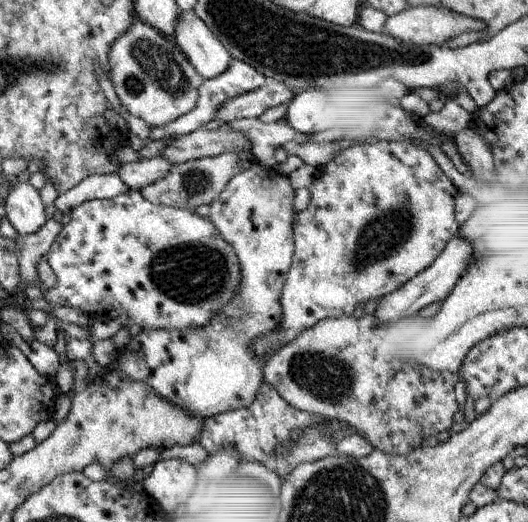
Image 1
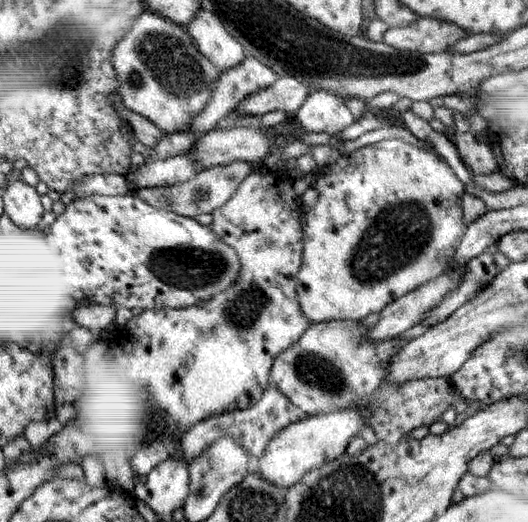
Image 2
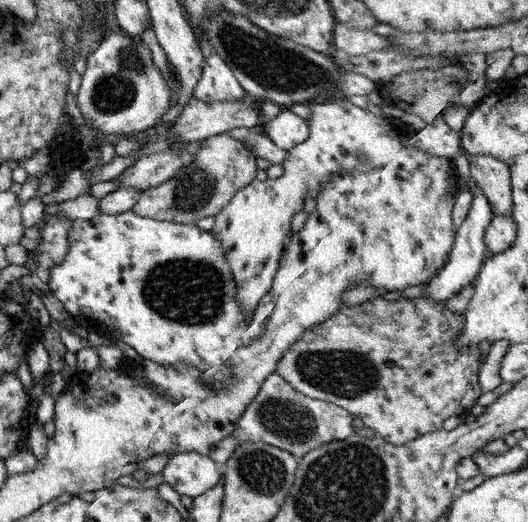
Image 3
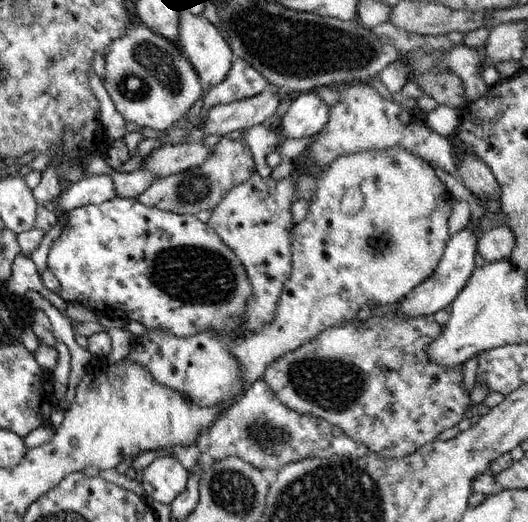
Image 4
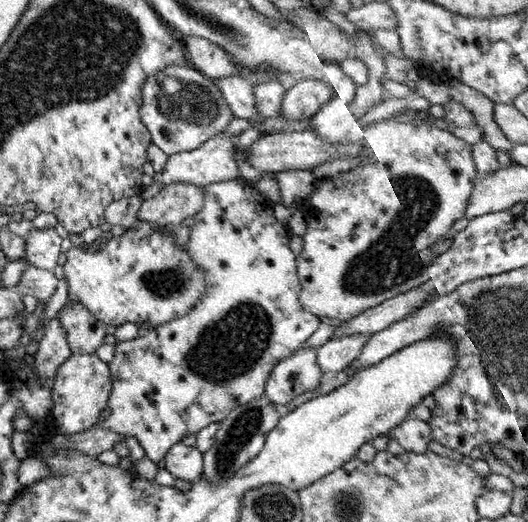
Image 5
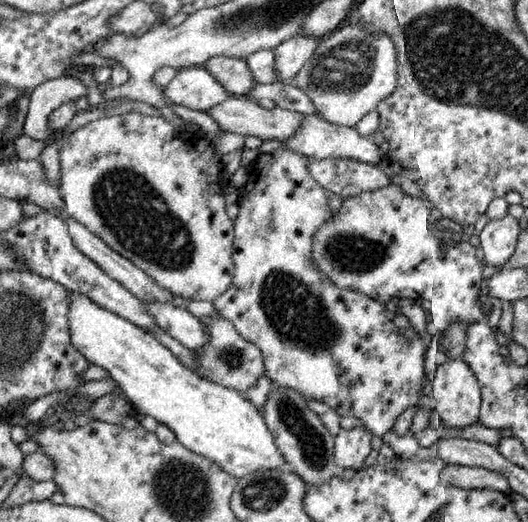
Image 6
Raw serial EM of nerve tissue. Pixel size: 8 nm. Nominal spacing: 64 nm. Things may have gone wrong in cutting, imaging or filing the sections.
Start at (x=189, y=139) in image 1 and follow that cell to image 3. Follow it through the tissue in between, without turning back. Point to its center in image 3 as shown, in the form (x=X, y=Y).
(x=147, y=172)

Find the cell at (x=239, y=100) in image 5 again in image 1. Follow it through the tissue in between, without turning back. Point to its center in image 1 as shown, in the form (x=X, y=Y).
(x=203, y=50)

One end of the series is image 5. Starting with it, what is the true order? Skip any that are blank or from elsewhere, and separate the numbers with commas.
5, 6, 2, 1, 4, 3

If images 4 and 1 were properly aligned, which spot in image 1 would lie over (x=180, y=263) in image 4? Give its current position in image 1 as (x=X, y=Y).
(x=184, y=261)

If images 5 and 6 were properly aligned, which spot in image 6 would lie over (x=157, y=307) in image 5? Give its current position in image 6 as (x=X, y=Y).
(x=374, y=276)

